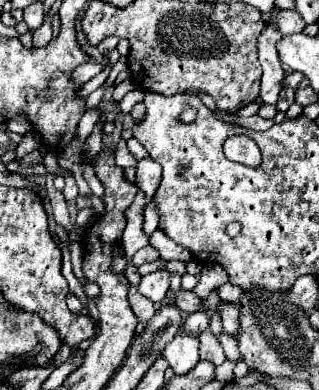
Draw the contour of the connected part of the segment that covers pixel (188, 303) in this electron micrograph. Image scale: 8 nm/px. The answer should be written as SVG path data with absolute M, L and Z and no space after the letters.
M172 273L170 289L176 295L176 306L186 313L192 313L201 310L201 300L192 291L182 290L179 284L181 284L180 275Z

